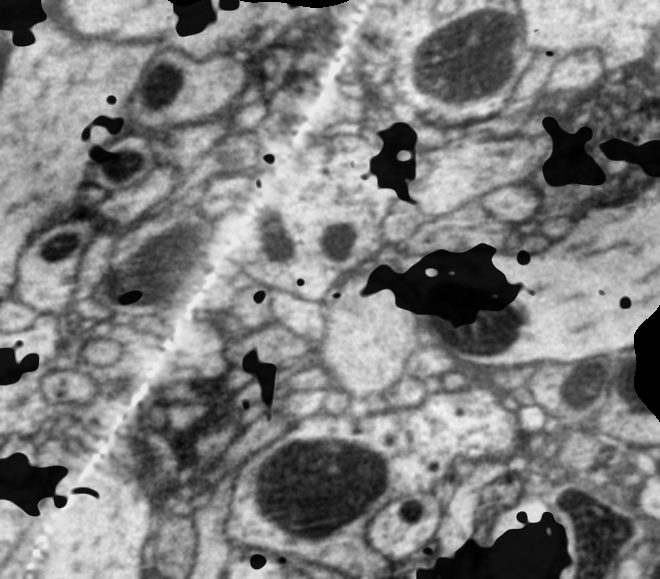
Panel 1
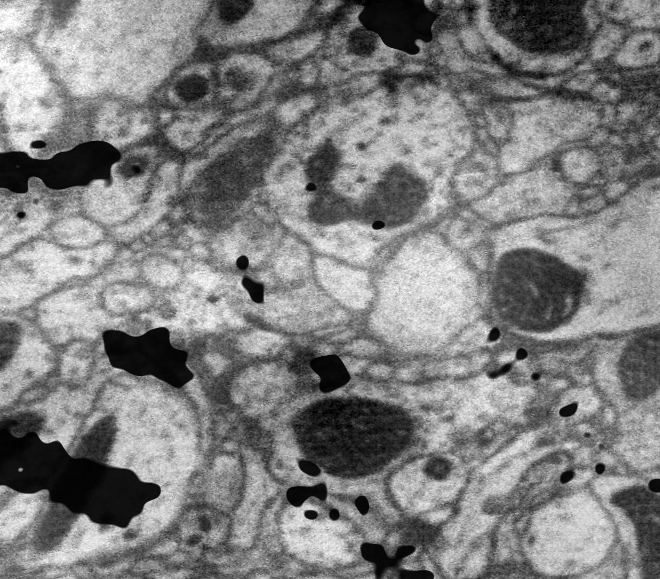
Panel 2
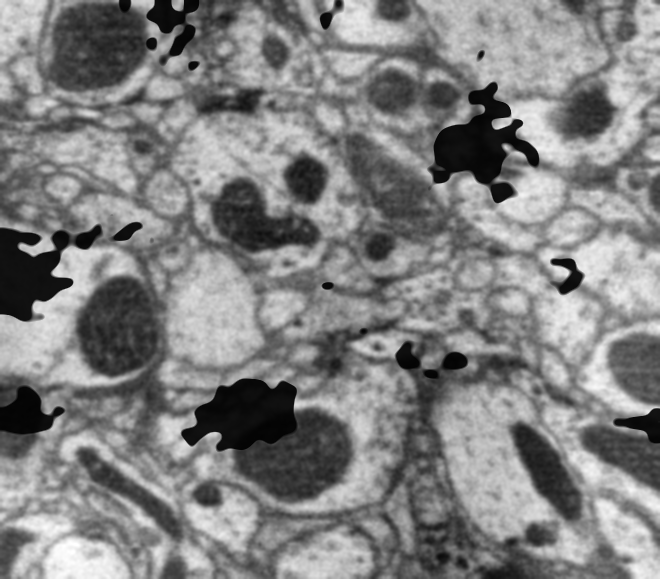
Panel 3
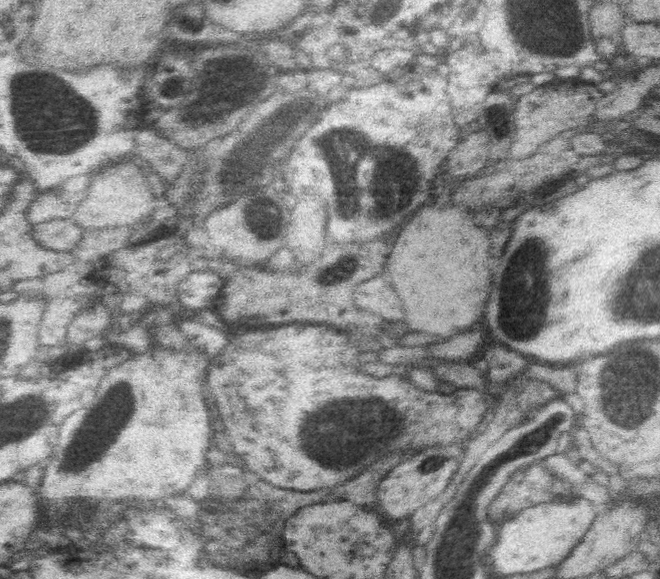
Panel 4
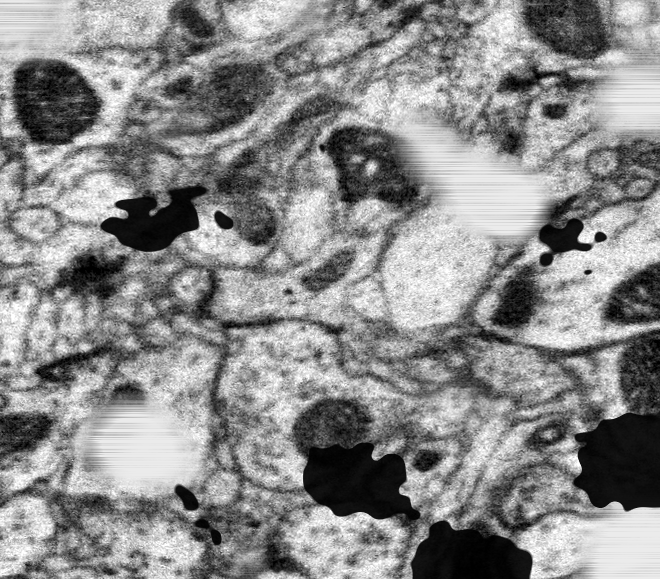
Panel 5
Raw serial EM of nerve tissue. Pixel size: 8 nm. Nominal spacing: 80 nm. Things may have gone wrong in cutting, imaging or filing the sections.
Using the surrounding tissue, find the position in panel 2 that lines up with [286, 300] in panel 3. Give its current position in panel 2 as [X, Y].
[350, 283]

